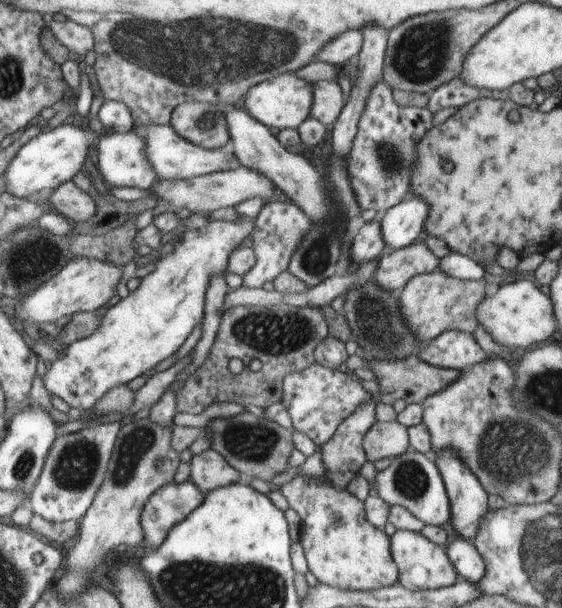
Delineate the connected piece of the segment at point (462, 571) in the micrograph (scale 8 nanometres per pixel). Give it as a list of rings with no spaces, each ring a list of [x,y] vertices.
[[[456,538],[445,548],[459,578],[476,583],[484,577],[484,562],[468,539]]]

